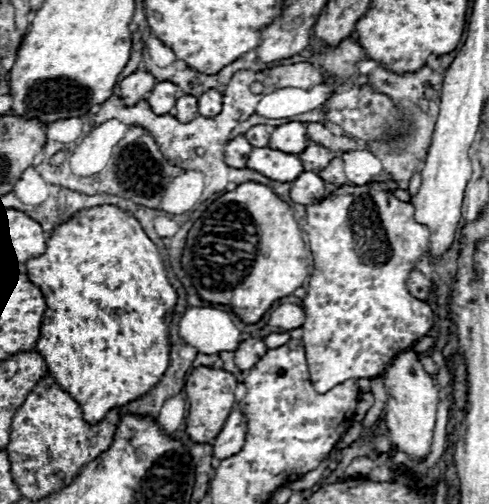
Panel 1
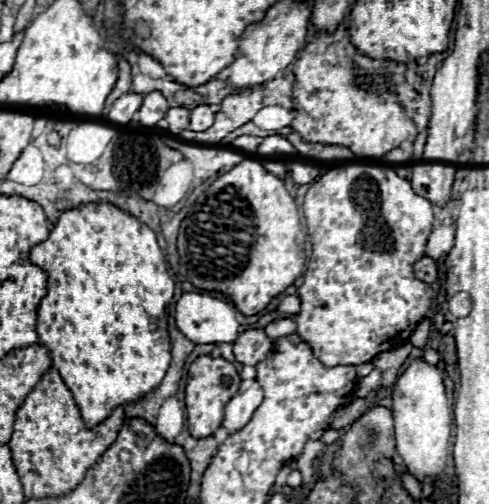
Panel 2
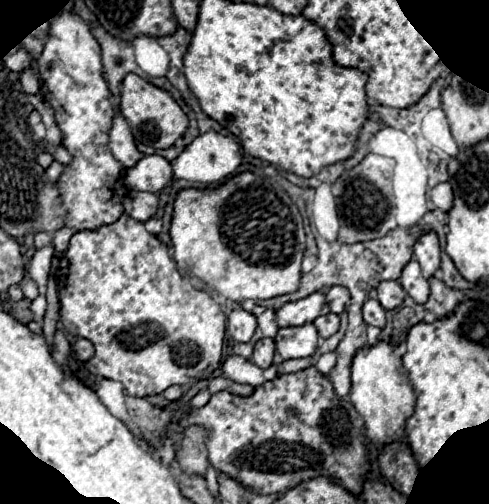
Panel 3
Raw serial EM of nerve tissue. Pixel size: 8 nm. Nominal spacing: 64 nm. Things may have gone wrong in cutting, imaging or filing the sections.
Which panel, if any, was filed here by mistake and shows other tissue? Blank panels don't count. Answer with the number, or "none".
none

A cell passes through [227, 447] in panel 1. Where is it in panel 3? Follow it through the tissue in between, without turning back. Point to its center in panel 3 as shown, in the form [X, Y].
[120, 145]

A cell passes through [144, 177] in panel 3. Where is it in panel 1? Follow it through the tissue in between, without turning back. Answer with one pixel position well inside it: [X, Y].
[249, 353]

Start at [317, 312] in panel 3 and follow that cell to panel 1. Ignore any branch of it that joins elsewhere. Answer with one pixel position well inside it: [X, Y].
[284, 169]

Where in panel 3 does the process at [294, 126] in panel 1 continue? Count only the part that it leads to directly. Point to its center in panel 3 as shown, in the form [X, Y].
[296, 342]

